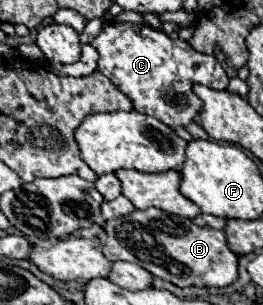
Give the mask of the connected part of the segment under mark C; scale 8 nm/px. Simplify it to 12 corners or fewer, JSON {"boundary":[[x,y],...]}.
{"boundary":[[109,22],[99,72],[137,112],[187,126],[215,56],[147,24]]}

